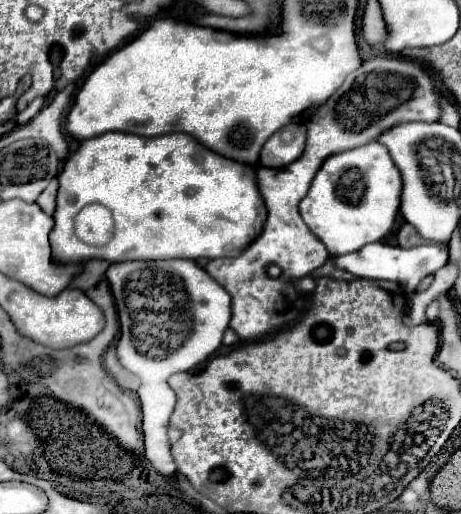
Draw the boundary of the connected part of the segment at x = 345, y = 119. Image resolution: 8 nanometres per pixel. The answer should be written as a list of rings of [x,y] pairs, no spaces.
[[[372,58],[352,72],[310,122],[304,154],[284,168],[258,166],[258,186],[266,202],[268,220],[262,234],[236,258],[216,258],[206,270],[232,296],[230,328],[242,338],[262,338],[298,320],[306,308],[304,294],[296,292],[288,280],[272,280],[266,272],[270,264],[282,268],[284,278],[302,278],[328,260],[324,244],[308,230],[298,214],[298,204],[306,196],[310,182],[328,156],[346,152],[376,140],[382,132],[404,122],[438,122],[442,114],[440,90],[426,74],[424,66],[402,58]]]

